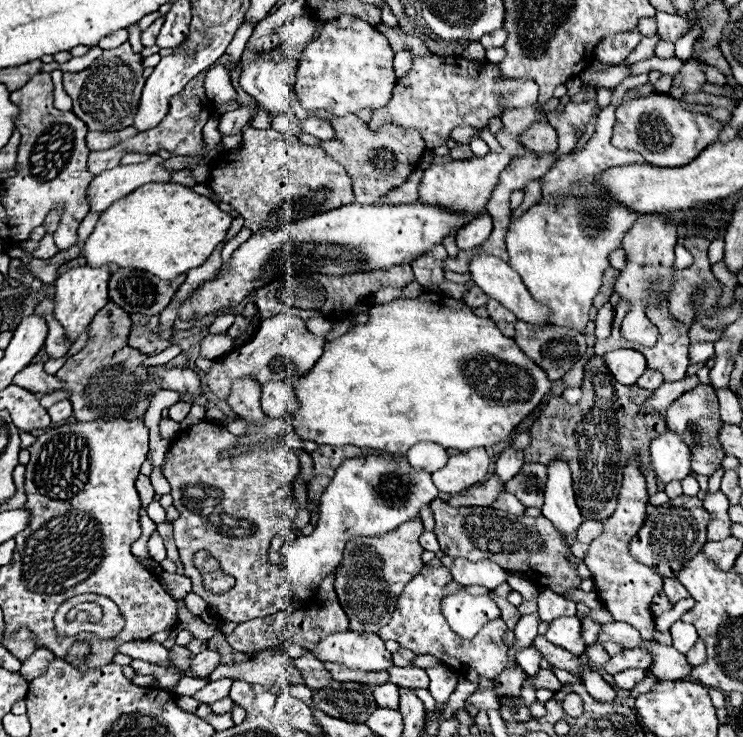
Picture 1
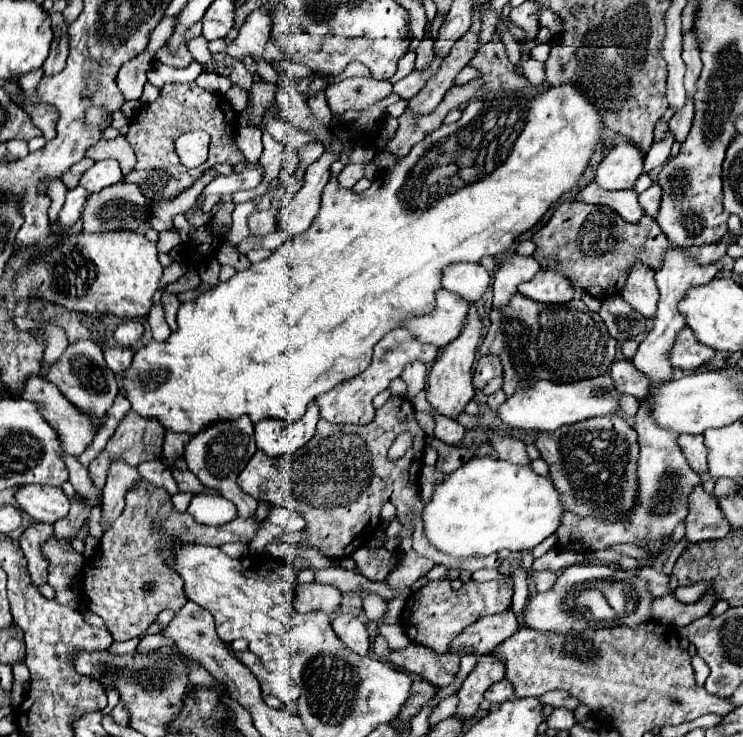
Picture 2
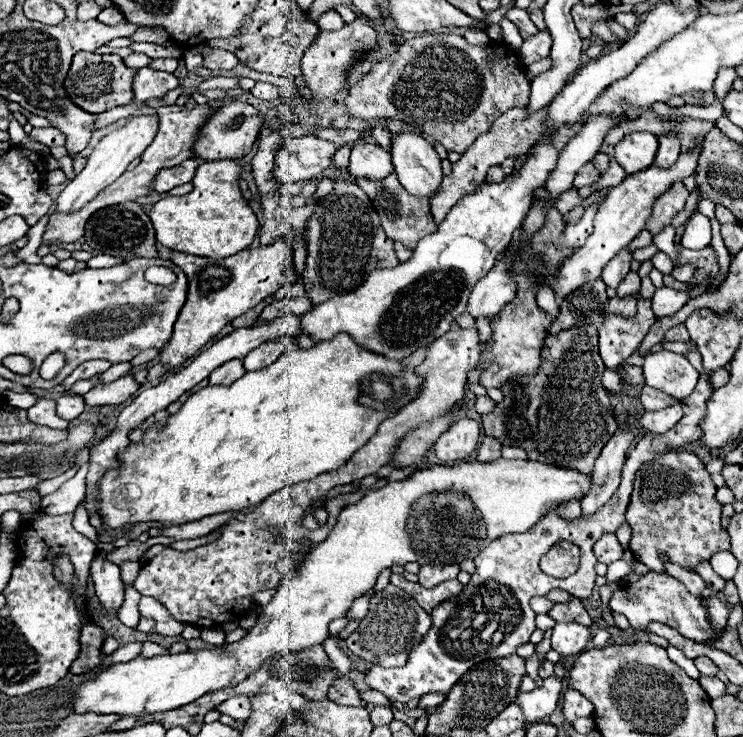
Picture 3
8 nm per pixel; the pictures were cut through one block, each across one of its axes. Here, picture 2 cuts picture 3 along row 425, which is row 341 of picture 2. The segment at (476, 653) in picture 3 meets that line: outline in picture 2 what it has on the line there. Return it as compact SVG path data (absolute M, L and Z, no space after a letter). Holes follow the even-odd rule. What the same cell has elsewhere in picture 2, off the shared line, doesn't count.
M686 326L682 330L682 334L678 336L678 342L674 344L672 364L674 364L674 368L680 368L680 370L698 370L714 356L716 356L716 352L710 350L708 346L704 346L702 342L698 342L694 338L694 332Z

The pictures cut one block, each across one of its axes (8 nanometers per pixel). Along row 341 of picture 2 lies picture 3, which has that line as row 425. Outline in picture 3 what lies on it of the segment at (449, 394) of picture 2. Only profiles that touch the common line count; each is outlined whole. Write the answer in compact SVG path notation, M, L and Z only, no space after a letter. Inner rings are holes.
M458 420L450 430L446 430L434 444L434 452L444 462L466 460L470 452L476 450L480 440L480 426L474 420Z

